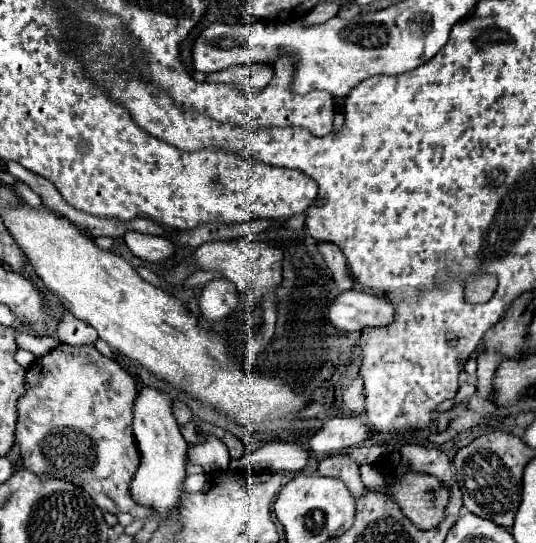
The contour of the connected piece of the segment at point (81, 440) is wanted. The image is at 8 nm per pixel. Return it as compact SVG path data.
M60 344L54 350L50 350L46 356L36 358L32 362L32 366L28 368L28 372L26 372L26 394L18 400L18 414L20 414L20 418L18 418L18 426L16 426L16 440L20 444L20 456L22 456L24 468L28 468L30 472L34 472L40 478L42 476L52 476L52 478L66 480L66 482L72 482L72 484L84 488L90 494L90 498L96 502L96 506L102 508L102 512L110 512L110 514L130 512L136 518L148 518L150 512L146 508L138 506L134 500L130 500L130 494L128 494L128 484L132 480L132 474L138 468L138 462L140 462L140 454L138 454L134 432L132 432L132 412L134 412L134 398L136 398L136 394L138 394L138 390L136 390L134 378L124 368L120 368L118 362L102 356L94 346L68 346L68 344Z

